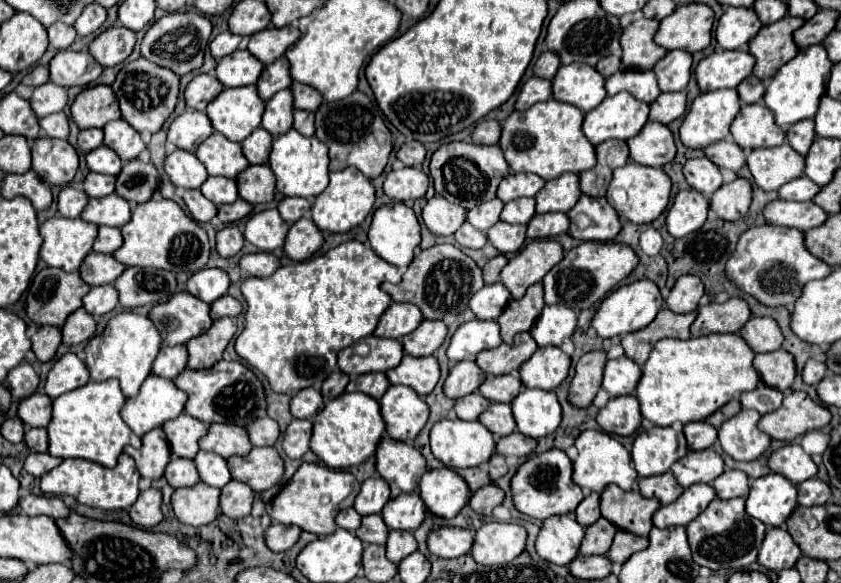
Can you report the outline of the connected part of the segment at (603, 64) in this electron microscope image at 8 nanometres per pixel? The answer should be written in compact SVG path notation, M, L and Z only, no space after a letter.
M607 56L607 58L599 60L597 70L601 72L601 76L609 78L609 76L613 76L615 72L619 72L619 70L621 70L621 58L617 58L617 56Z

